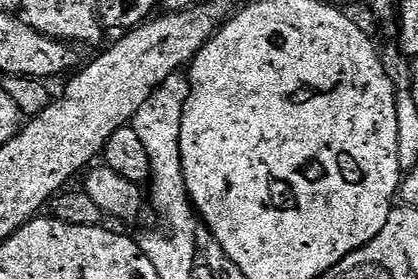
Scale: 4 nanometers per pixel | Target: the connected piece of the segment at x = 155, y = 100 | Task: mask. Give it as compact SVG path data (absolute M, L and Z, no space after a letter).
M186 74L171 75L152 93L149 101L137 109L133 120L137 137L141 137L141 145L145 145L145 153L149 153L151 162L150 202L152 199L156 209L163 214L165 229L173 229L175 233L194 232L197 221L197 212L191 202L191 194L187 192L181 161L181 121L190 92L191 81Z

